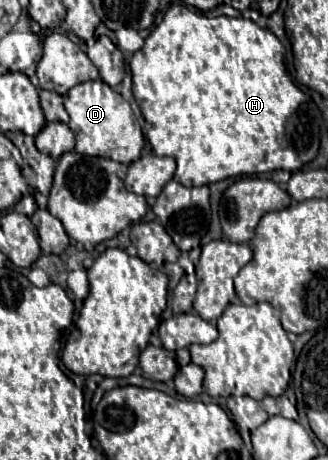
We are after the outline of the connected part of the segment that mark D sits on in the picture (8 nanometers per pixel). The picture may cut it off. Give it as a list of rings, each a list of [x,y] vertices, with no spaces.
[[[102,79],[86,81],[72,87],[64,95],[64,107],[70,115],[68,127],[76,135],[76,151],[82,155],[106,157],[118,163],[132,163],[140,157],[144,147],[144,135],[140,125],[134,121],[130,103]]]

